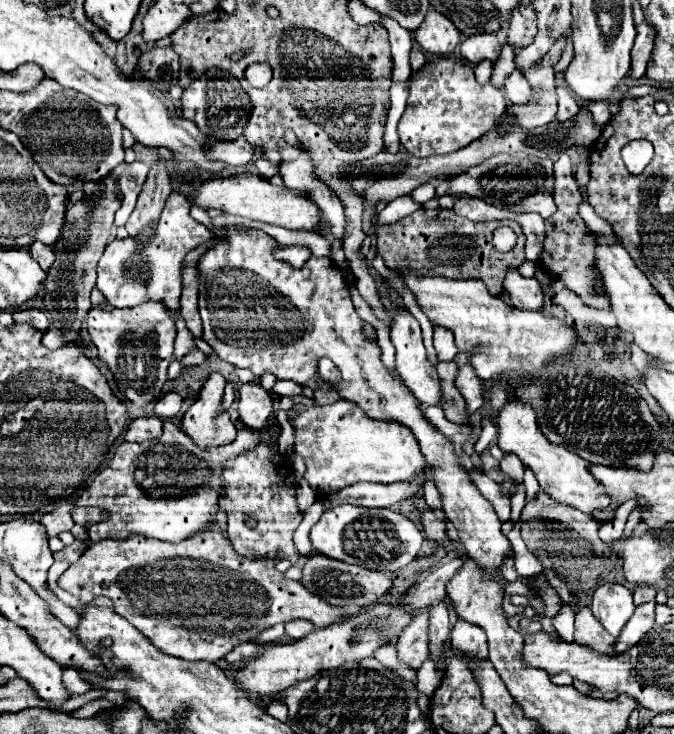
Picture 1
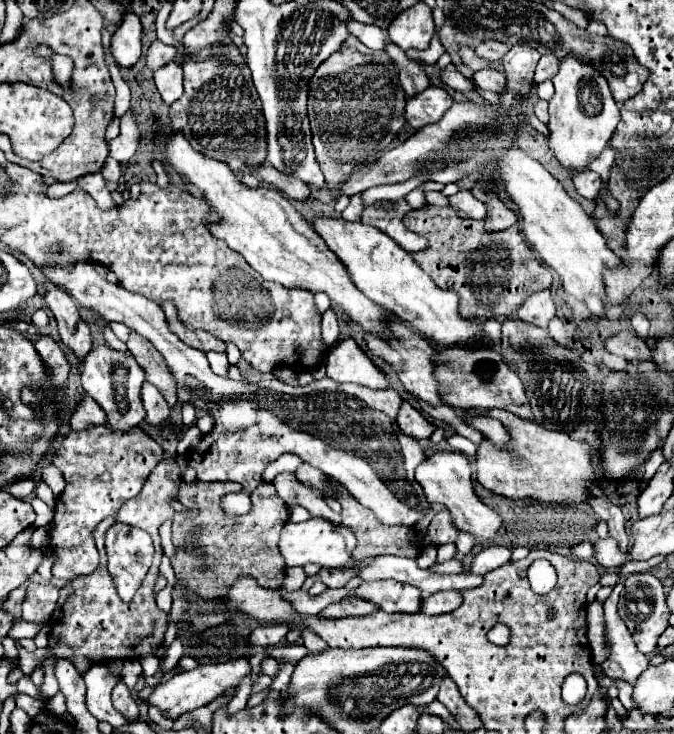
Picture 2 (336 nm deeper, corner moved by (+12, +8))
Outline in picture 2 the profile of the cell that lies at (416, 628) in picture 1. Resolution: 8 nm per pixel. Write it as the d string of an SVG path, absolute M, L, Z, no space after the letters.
M454 590L436 592L422 602L422 612L424 614L446 614L446 612L456 610L460 606L460 602L462 602L460 592L454 592Z

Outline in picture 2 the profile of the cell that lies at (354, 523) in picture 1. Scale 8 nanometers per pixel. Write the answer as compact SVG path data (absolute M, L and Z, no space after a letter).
M310 518L300 524L288 522L282 528L278 546L280 546L280 554L286 562L286 566L304 566L308 562L316 562L326 568L344 568L352 560L350 554L356 546L356 538L354 538L352 530L348 530L346 526L336 526L324 518Z

